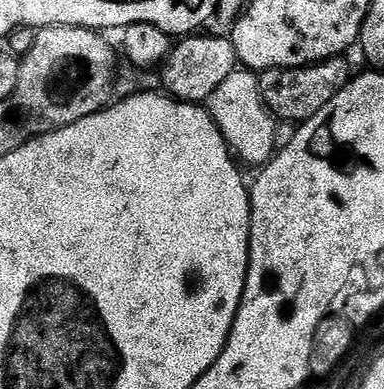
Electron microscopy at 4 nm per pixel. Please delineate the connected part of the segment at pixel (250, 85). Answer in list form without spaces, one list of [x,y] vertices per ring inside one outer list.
[[[234,72],[231,76],[227,76],[227,80],[223,80],[223,84],[219,84],[209,94],[207,109],[213,117],[213,123],[225,137],[230,151],[242,163],[250,162],[251,165],[257,166],[256,168],[261,168],[273,157],[275,147],[278,145],[278,123],[262,104],[261,95],[257,92],[257,78],[252,73]]]

